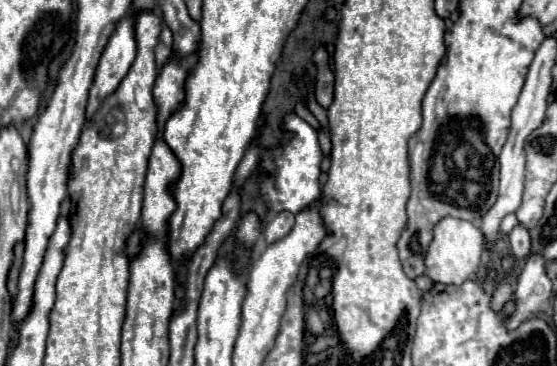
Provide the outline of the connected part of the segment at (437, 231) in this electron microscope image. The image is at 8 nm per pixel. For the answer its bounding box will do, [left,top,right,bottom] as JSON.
[425,217,483,285]

